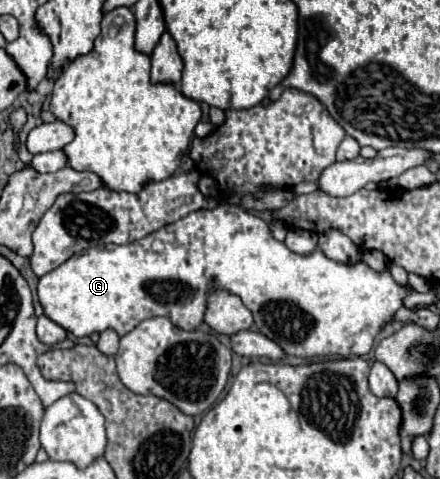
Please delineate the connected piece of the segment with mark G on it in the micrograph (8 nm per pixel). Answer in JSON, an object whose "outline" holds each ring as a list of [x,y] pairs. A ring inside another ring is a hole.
{"outline":[[[218,205],[210,211],[194,211],[130,245],[88,247],[72,255],[66,263],[40,277],[38,301],[44,307],[44,315],[74,337],[90,337],[92,333],[102,333],[106,329],[114,329],[118,337],[124,337],[148,317],[168,317],[184,331],[198,329],[204,321],[208,291],[214,291],[216,287],[242,299],[252,311],[254,323],[262,335],[276,341],[288,355],[304,359],[366,355],[380,329],[402,307],[402,299],[410,293],[406,287],[398,285],[388,271],[372,271],[362,261],[356,265],[334,263],[320,249],[306,257],[292,253],[284,243],[272,237],[270,225],[260,217],[238,205]],[[156,241],[162,241],[162,251],[154,249]]]}

